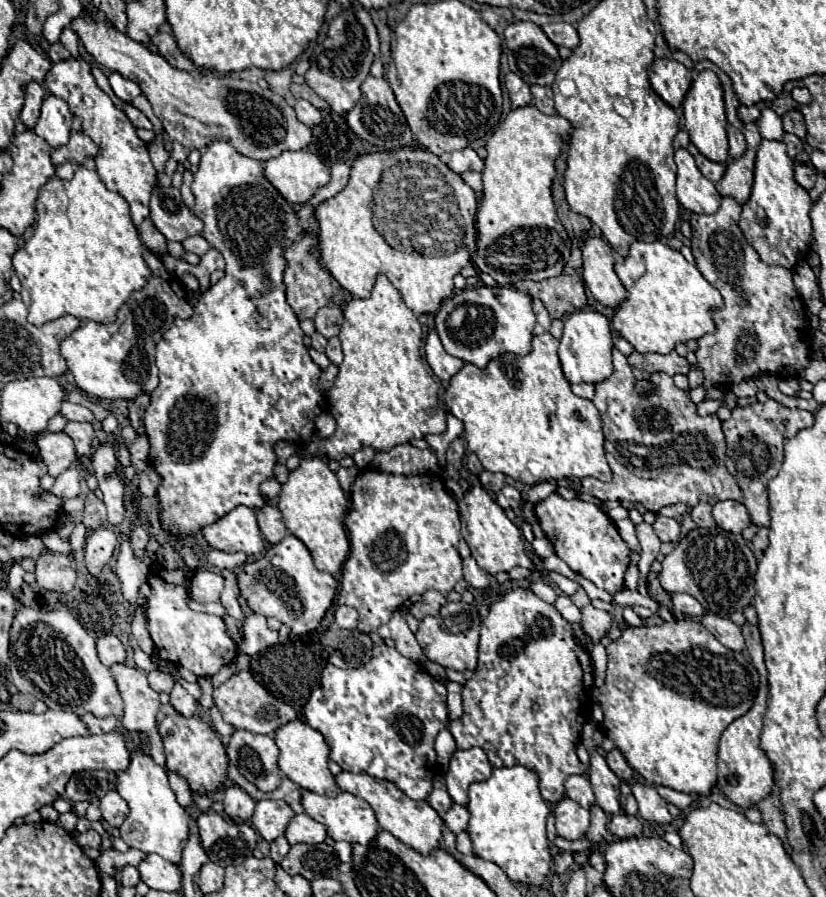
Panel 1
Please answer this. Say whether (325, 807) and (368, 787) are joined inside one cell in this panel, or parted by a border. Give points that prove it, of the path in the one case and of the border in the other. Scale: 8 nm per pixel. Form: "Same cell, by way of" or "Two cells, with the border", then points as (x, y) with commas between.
Two cells, with the border (342, 791), (350, 792), (366, 800), (375, 811), (380, 829)

